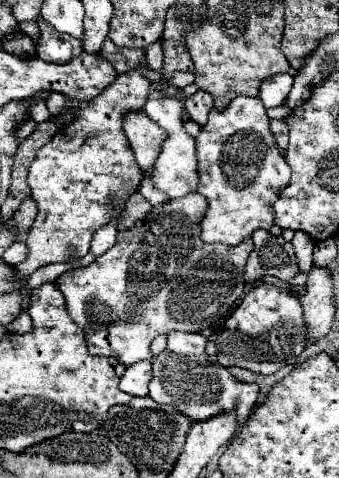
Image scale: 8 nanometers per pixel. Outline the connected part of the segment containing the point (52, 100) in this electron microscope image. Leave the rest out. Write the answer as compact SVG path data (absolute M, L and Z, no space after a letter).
M51 93L51 95L47 97L47 109L49 109L51 115L59 115L65 105L77 107L79 103L77 103L77 101L69 101L65 95L59 95L59 93Z

